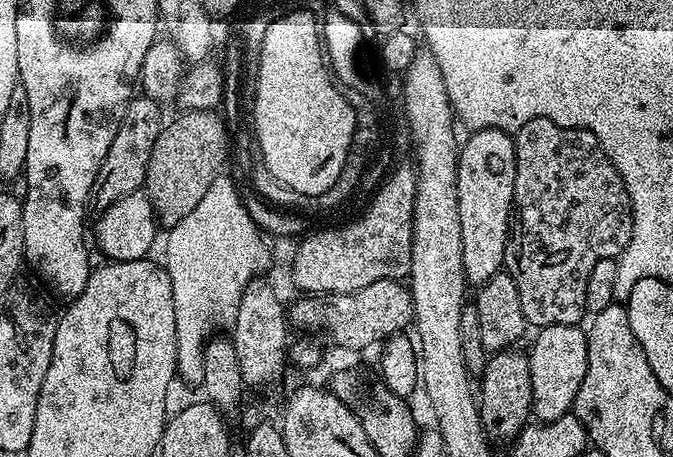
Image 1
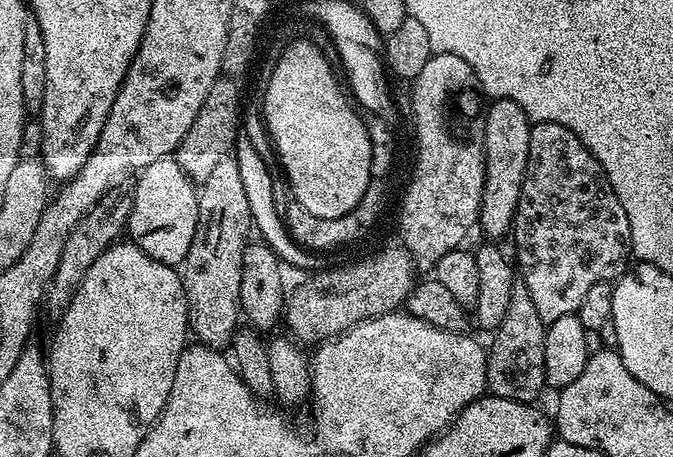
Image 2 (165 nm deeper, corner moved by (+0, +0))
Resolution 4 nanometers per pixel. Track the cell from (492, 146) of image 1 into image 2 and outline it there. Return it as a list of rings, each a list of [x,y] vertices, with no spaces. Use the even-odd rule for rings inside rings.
[[[493,99],[487,105],[484,114],[484,189],[482,190],[482,202],[480,203],[479,231],[484,231],[488,238],[500,238],[496,236],[509,235],[510,229],[516,218],[516,207],[522,190],[522,182],[526,174],[526,162],[528,161],[528,147],[530,146],[530,134],[532,124],[528,115],[513,100]]]

